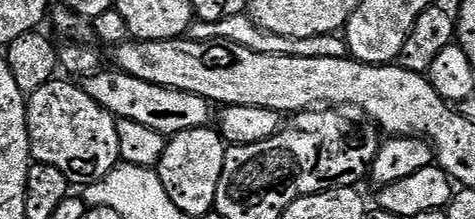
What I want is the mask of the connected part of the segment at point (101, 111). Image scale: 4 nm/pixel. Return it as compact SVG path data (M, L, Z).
M52 80L27 98L27 135L31 145L31 156L41 164L53 164L53 168L61 168L68 183L82 188L104 178L114 166L120 165L119 145L117 144L117 119L101 104L94 102L83 91L82 85L71 82Z

